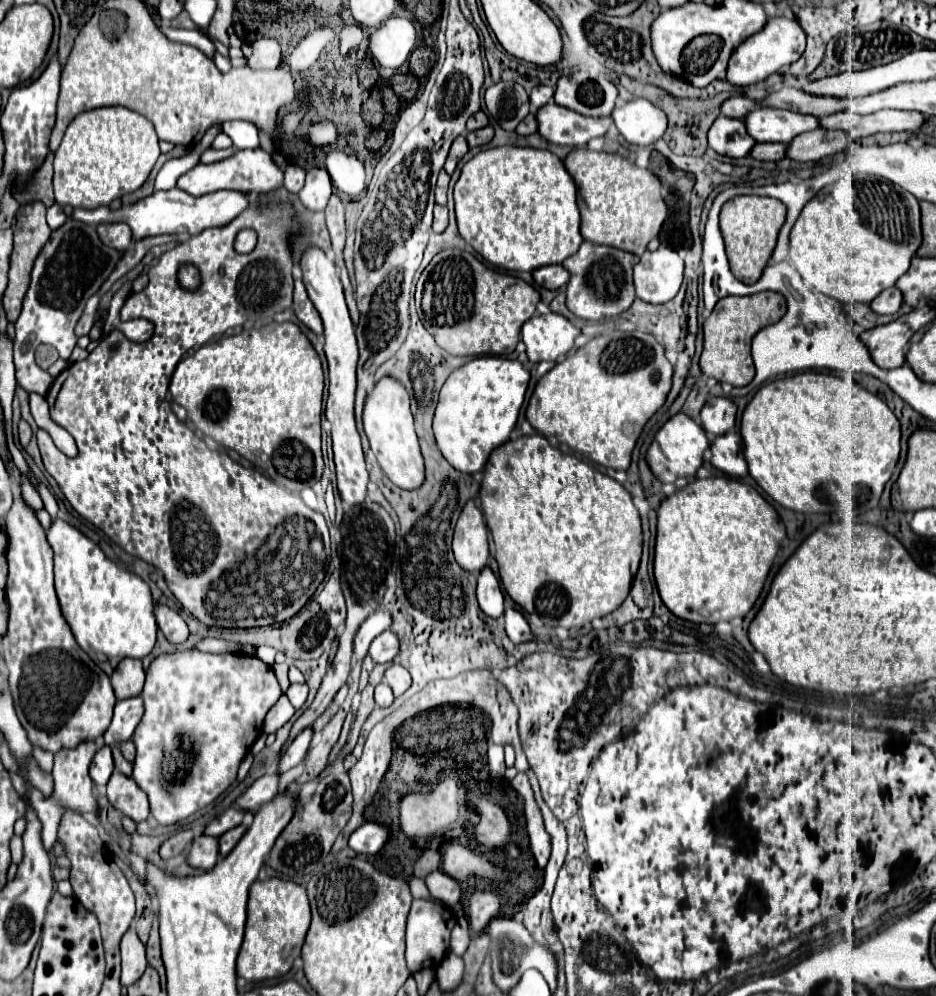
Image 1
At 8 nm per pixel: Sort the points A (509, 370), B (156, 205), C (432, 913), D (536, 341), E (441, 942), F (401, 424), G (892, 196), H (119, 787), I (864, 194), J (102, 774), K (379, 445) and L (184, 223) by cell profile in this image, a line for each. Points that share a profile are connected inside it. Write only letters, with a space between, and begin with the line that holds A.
A
B L
C E
D
F K
G I
H
J

